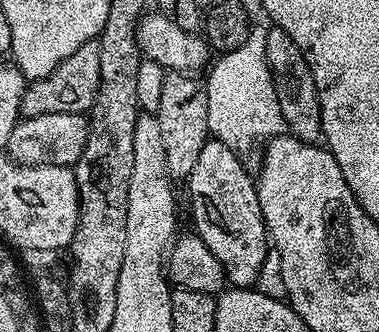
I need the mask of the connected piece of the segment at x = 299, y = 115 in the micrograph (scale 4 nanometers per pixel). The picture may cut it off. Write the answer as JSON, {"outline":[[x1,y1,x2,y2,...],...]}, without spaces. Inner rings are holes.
{"outline":[[272,26,266,31,266,62,270,66,270,74,274,82,274,94,278,94,278,106,282,110,285,129,299,140,307,144,316,144,321,139,320,103,318,102,318,86,314,86,314,74,310,74,310,62,306,62,306,54,298,50,294,38,286,34,286,30]]}

